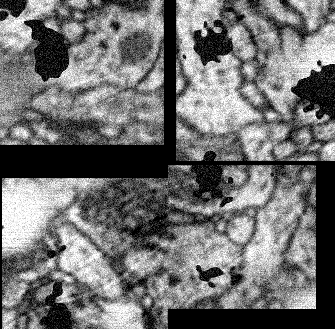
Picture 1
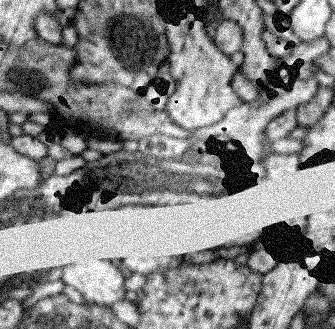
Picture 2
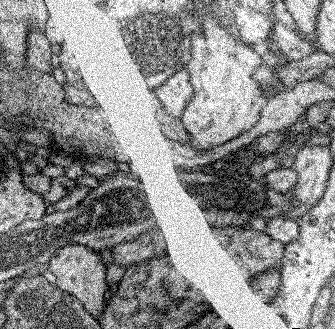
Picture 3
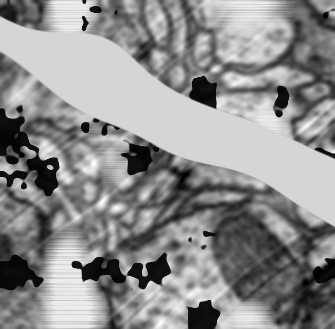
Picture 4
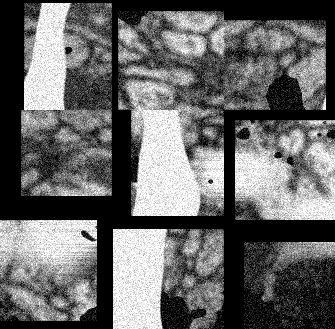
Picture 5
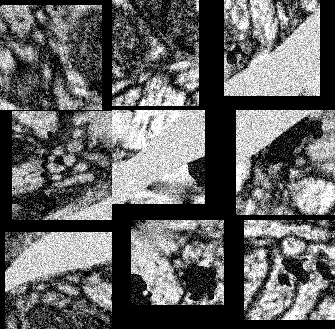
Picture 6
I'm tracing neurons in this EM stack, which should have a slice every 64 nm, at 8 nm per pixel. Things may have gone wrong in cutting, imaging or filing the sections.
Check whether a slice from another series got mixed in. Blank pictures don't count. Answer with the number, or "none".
4

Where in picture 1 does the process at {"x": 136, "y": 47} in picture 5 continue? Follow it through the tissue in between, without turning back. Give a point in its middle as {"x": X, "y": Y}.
{"x": 282, "y": 152}

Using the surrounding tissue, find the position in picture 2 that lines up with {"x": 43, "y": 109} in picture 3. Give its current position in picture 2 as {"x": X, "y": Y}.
{"x": 51, "y": 76}

